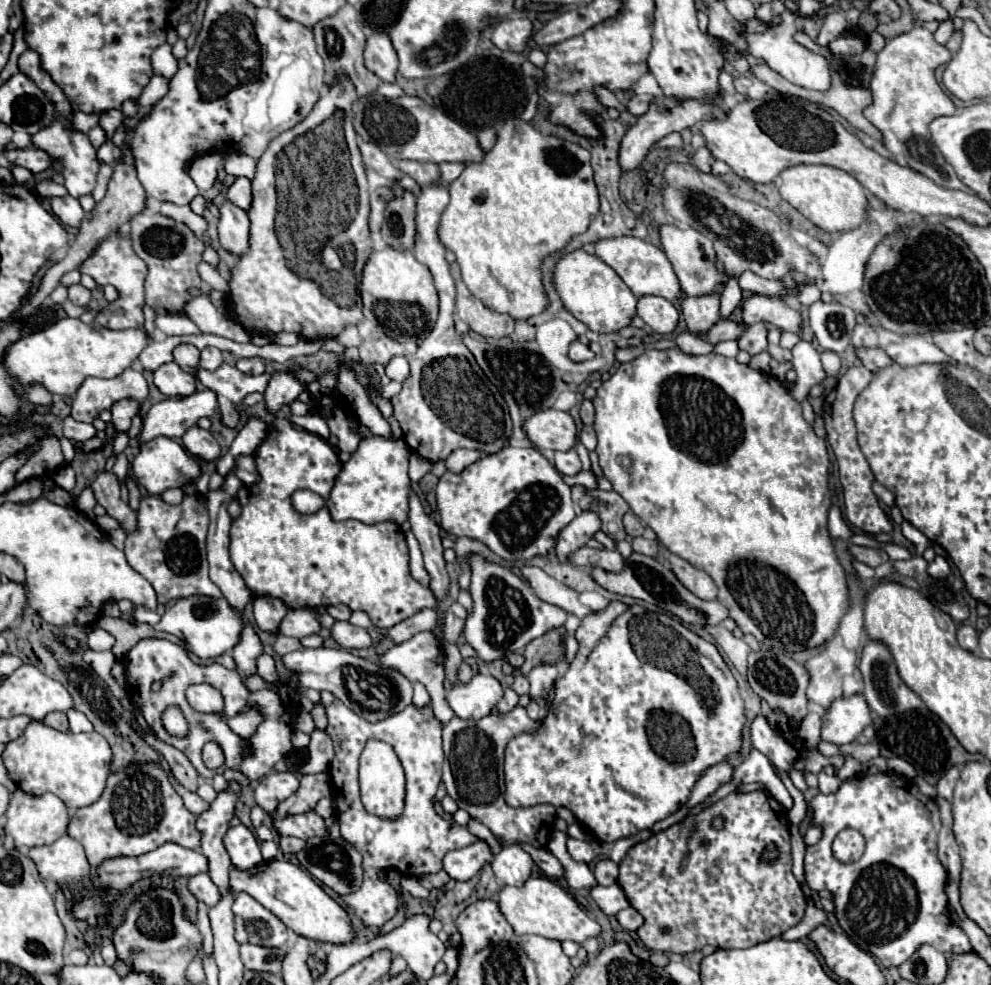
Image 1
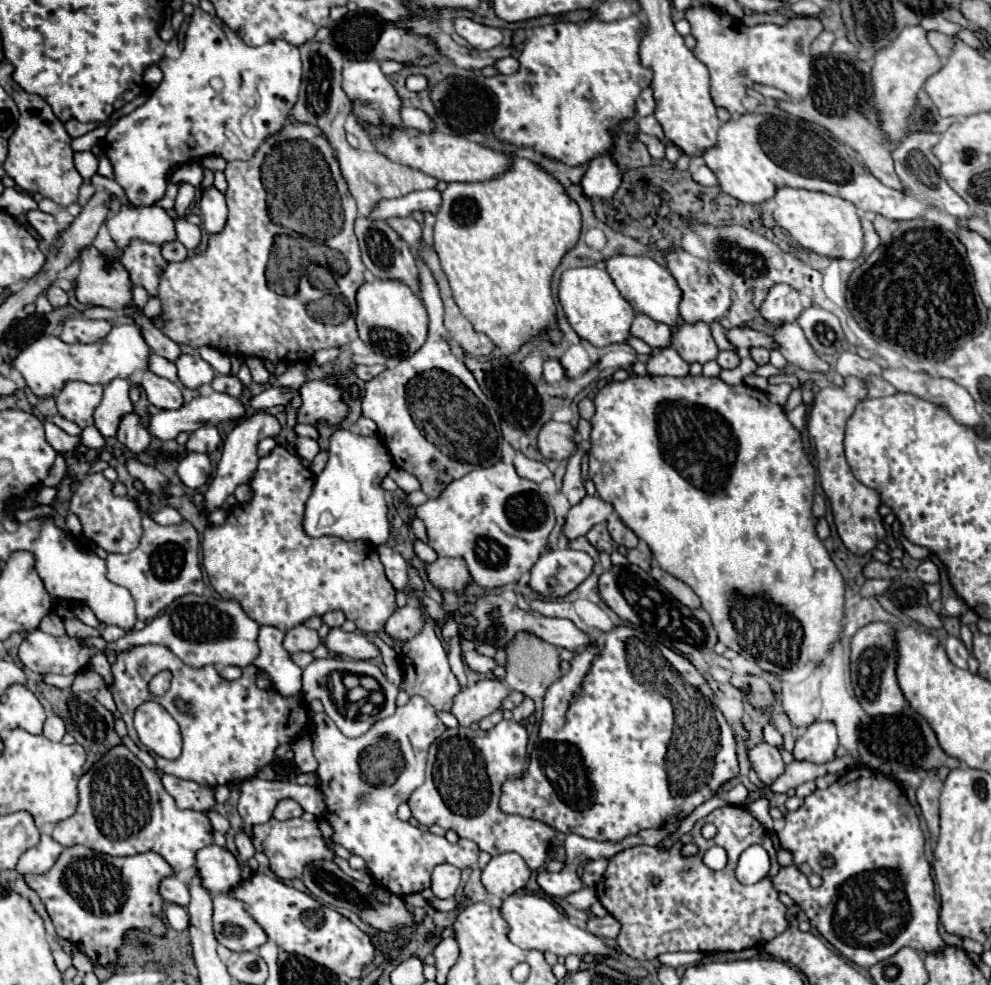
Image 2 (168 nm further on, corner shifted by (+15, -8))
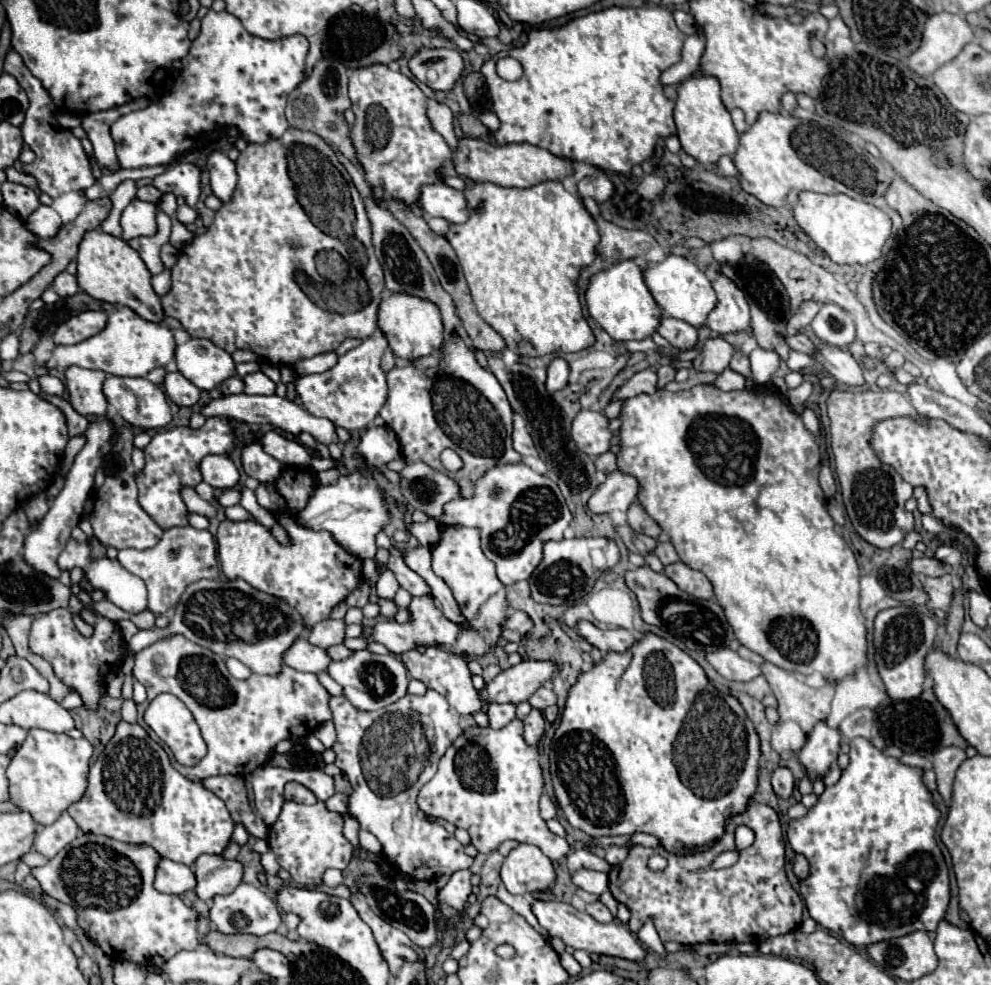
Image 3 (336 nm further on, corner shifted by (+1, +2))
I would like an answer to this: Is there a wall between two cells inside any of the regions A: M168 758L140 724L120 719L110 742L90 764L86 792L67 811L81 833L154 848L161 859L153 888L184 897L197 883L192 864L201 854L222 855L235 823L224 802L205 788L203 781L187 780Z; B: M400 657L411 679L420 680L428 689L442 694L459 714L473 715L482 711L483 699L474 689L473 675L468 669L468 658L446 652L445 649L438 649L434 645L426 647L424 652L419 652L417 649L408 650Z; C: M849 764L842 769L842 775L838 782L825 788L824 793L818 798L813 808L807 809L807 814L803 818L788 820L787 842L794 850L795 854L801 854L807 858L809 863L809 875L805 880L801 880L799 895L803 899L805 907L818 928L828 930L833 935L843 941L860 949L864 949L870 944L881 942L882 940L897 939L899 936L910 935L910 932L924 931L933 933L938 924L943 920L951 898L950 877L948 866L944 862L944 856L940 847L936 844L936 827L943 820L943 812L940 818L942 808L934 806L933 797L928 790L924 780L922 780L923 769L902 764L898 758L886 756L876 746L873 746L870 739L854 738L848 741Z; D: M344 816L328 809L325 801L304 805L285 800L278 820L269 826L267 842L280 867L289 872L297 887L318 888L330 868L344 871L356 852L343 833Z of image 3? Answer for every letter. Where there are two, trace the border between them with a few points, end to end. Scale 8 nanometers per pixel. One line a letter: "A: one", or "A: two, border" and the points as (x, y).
A: two, border (161, 857), (173, 859), (192, 867)
B: one
C: one
D: one

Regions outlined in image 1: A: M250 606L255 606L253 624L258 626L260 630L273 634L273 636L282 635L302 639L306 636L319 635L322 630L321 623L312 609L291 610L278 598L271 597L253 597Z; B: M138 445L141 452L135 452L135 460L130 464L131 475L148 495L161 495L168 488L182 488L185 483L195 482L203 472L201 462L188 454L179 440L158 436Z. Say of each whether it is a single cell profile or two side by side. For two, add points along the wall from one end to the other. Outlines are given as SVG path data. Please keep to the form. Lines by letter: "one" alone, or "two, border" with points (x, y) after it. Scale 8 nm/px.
A: two, border (290, 609), (280, 622), (280, 634)
B: one

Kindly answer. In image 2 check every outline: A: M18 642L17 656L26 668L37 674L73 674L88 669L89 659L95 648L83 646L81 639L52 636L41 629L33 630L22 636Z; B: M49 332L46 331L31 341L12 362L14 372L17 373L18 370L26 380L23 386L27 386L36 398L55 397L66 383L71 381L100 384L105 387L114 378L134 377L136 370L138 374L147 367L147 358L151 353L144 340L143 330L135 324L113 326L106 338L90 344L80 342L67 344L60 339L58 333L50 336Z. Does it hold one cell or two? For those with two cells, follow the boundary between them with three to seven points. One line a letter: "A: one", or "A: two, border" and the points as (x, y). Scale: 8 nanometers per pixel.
A: one
B: one

